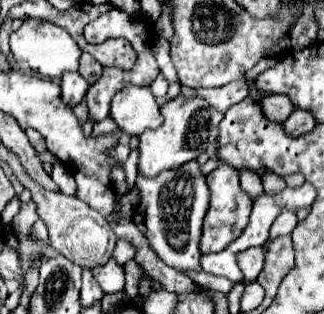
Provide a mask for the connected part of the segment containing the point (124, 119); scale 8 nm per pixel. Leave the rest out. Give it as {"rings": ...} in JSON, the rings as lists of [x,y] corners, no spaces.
{"rings":[[[123,87],[113,97],[109,115],[117,127],[131,137],[141,135],[147,129],[157,129],[163,123],[159,103],[149,87]]]}

